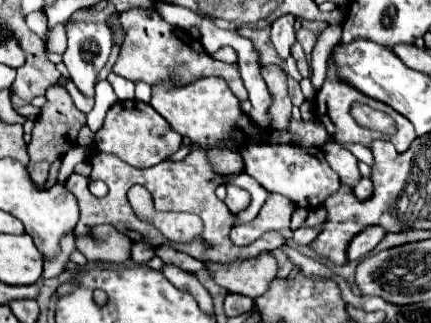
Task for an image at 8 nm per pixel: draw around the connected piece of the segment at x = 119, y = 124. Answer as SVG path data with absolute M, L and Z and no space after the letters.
M119 101L107 111L103 127L97 131L97 149L107 155L115 155L133 167L149 167L161 163L181 147L181 135L169 127L169 123L157 115L151 105L141 101Z

